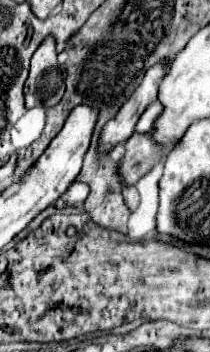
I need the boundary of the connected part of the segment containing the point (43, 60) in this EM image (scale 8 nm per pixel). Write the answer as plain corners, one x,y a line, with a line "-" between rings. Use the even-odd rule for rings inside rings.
46,37
32,55
30,75
24,83
26,109
32,109
36,105
58,105
64,95
64,79
66,71
56,61
56,43
52,37

